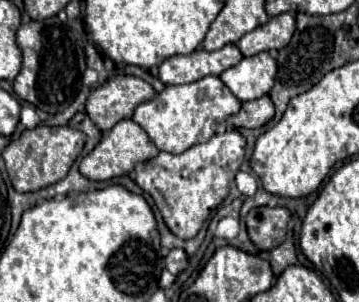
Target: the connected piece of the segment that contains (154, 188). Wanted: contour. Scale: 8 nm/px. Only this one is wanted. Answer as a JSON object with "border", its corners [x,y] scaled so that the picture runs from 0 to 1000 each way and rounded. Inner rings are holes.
{"border":[[[632,430],[565,477],[532,483],[510,510],[443,503],[432,523],[387,536],[376,550],[376,603],[393,629],[421,642],[471,762],[504,795],[526,795],[543,788],[588,695],[599,695],[638,642],[638,609],[666,570],[677,517],[682,457],[660,430]]]}

